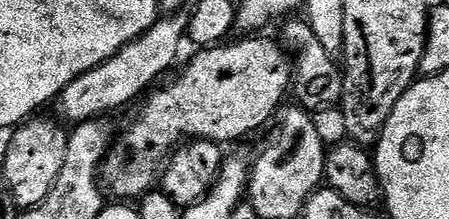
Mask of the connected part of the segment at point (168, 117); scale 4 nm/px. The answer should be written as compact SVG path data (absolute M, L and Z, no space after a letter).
M240 39L244 40L237 44L228 42L223 46L208 46L197 51L200 53L165 88L157 87L149 91L131 109L133 112L129 114L124 129L121 132L119 129L104 163L100 165L102 184L109 197L117 196L120 199L117 201L132 202L153 191L168 157L177 146L189 140L214 140L221 146L228 146L231 140L240 140L243 136L258 131L260 127L263 129L275 117L276 109L285 103L284 95L287 92L289 95L294 80L293 61L289 53L287 56L283 52L285 49L272 40Z

